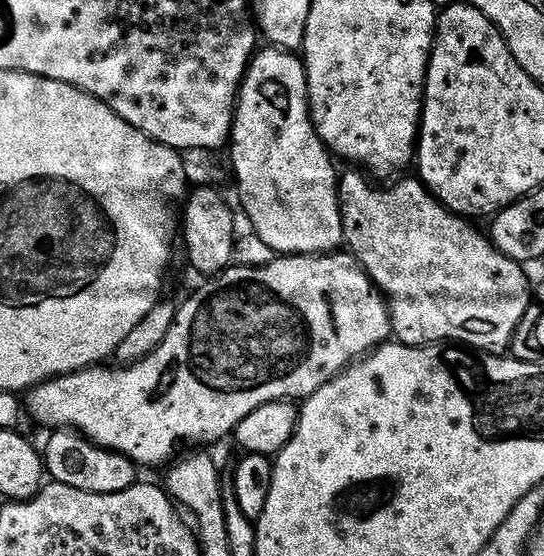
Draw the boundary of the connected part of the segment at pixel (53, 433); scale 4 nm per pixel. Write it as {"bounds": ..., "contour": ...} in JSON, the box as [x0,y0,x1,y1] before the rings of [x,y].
{"bounds":[43,428,138,494],"contour":[[[53,428],[48,431],[49,439],[43,448],[44,473],[59,484],[71,484],[83,492],[110,494],[123,492],[123,488],[138,481],[138,467],[128,458],[114,450],[96,446],[91,439],[68,428]]]}

